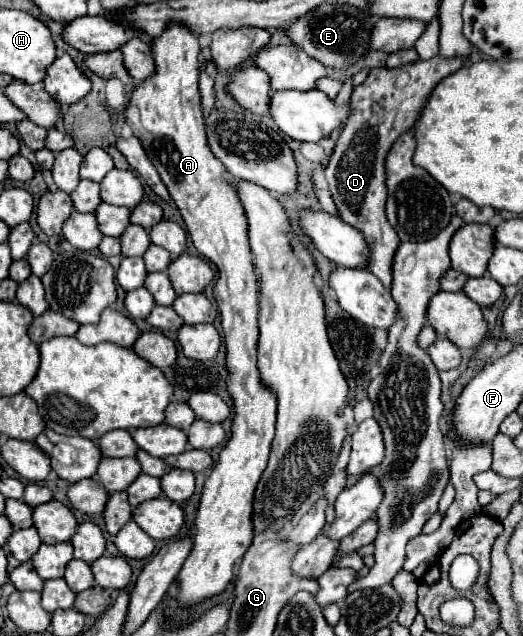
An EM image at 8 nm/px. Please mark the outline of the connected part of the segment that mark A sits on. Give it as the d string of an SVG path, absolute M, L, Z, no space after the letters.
M174 25L174 29L166 29L162 37L154 39L152 55L156 61L156 73L132 91L126 109L126 123L142 141L162 183L178 205L194 247L218 269L214 299L222 315L228 369L226 385L234 403L232 435L220 451L214 471L204 483L194 523L194 547L178 573L178 601L184 605L220 595L228 587L234 567L250 547L254 537L254 491L268 463L278 407L276 393L262 383L256 365L258 283L248 243L248 221L234 181L228 177L224 165L220 165L206 141L198 91L200 43L198 37L188 31L190 29L178 29L178 25Z

